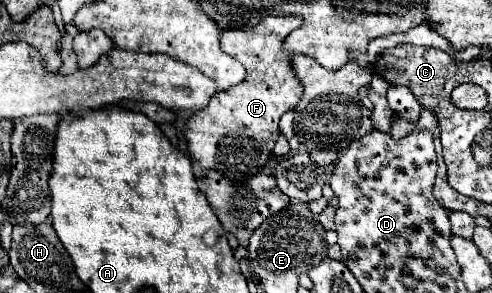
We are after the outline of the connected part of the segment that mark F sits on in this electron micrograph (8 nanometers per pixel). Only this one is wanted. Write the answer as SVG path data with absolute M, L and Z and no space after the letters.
M267 16L253 28L241 28L241 30L223 30L221 32L221 50L233 58L237 58L245 66L245 80L237 86L233 86L227 92L215 94L201 112L195 112L185 126L185 140L189 148L191 160L195 160L195 166L199 172L203 170L217 170L231 182L243 184L253 174L259 174L259 170L265 166L265 162L271 156L271 150L279 138L279 118L297 106L301 100L303 88L299 80L293 74L291 68L291 56L283 50L283 40L289 34L289 30L301 26L301 18L297 16Z

